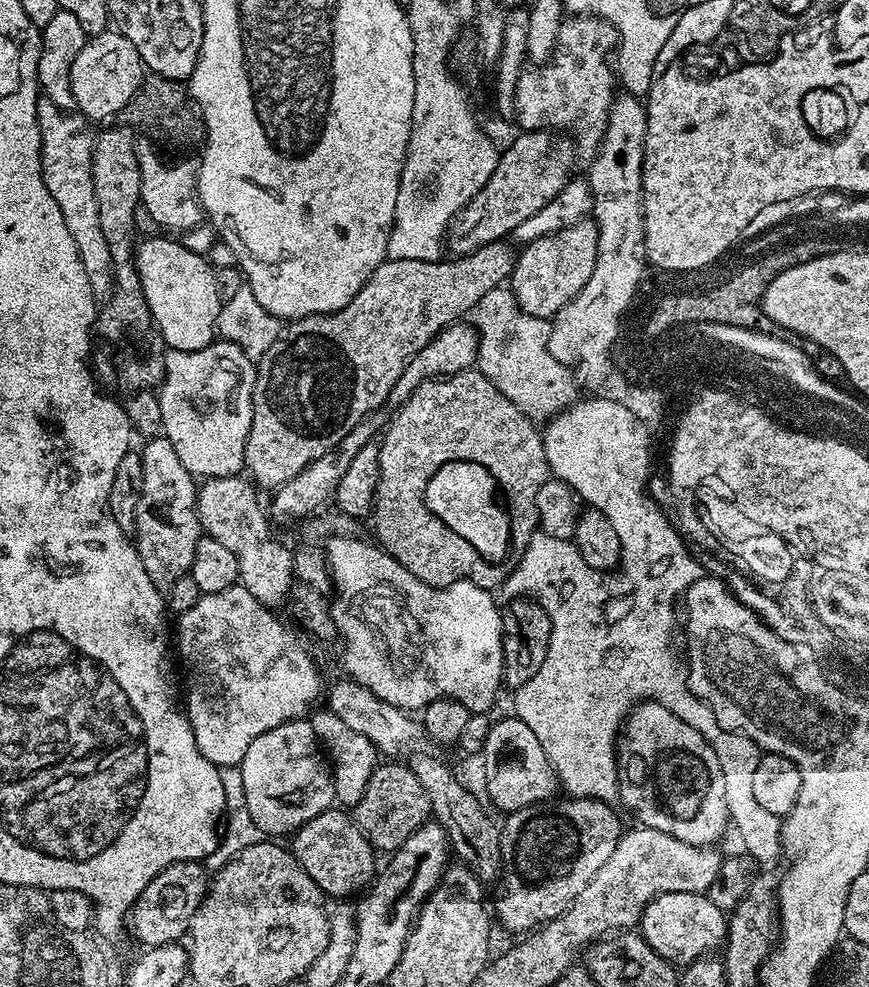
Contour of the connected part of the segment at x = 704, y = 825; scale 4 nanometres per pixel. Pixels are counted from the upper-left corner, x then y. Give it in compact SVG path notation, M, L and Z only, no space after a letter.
M655 699L643 701L628 713L628 719L624 721L622 735L618 740L618 778L620 779L619 799L637 816L639 823L645 828L657 828L662 834L670 834L690 846L707 848L715 845L715 840L724 836L724 831L729 831L728 818L728 791L722 770L718 766L718 758L694 730L694 726L682 722L678 714L674 714L665 704Z

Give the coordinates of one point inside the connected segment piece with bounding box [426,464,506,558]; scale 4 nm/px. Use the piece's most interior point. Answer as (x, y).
(465, 504)

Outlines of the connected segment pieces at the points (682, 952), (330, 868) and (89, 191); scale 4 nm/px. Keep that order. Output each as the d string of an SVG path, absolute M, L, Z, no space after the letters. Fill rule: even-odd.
M675 892L656 896L650 906L646 906L638 931L662 959L673 966L687 966L725 943L728 920L726 913L718 910L718 906L714 906L706 894Z
M330 807L322 814L310 818L310 822L296 829L291 840L290 851L293 858L329 897L348 896L356 891L359 893L377 871L377 853L372 843L364 837L362 830L358 830L356 821L351 815L339 807ZM360 887L362 888L359 890Z
M42 98L38 102L38 126L40 176L46 182L46 190L50 190L50 198L58 202L62 218L66 218L66 230L70 230L70 238L74 238L74 246L78 246L82 270L86 270L86 278L90 278L90 290L97 298L107 298L112 292L113 267L110 246L98 219L98 198L94 192L92 159L96 136L92 132L93 125L79 114L69 114L53 100Z

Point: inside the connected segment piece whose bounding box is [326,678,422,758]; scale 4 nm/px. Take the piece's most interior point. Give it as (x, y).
(390, 730)

